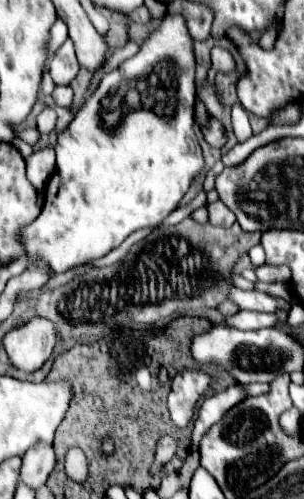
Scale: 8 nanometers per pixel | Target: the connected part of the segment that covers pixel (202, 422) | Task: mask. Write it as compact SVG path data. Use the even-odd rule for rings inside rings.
M229 387L229 389L225 389L225 391L215 393L213 397L207 397L207 399L203 401L203 405L199 407L199 413L197 413L197 419L195 419L193 445L191 445L191 449L197 451L197 445L199 445L199 439L203 437L203 433L205 433L213 423L217 423L227 409L231 409L233 405L237 405L237 403L243 401L243 399L245 399L245 393L243 393L239 387Z

